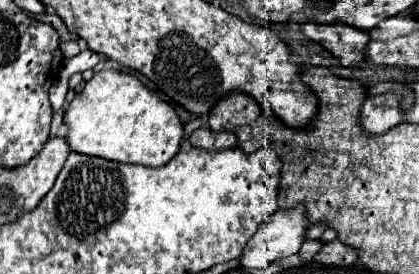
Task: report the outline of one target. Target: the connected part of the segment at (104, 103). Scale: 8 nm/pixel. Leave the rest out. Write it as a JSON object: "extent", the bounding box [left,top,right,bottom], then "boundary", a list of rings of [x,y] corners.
{"extent":[65,69,183,167],"boundary":[[[103,69],[85,83],[85,89],[75,95],[69,109],[65,111],[65,123],[69,127],[67,141],[73,151],[103,157],[109,161],[149,165],[149,167],[161,167],[169,159],[173,159],[175,153],[179,151],[179,145],[183,139],[183,123],[181,123],[175,107],[171,103],[161,101],[135,75],[115,71],[115,69]]]}

